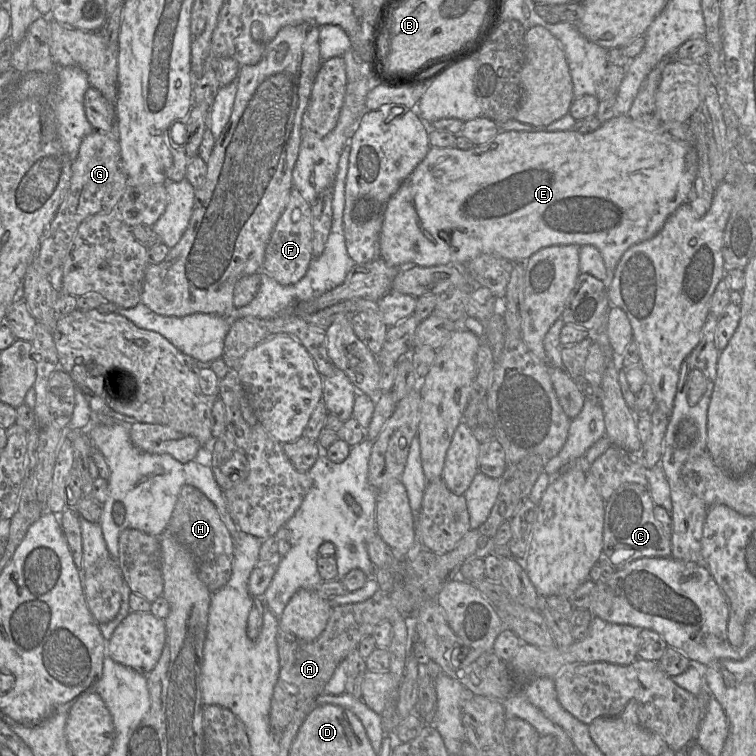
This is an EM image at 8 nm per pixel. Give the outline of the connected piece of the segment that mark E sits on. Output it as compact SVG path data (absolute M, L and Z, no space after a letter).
M616 115L597 130L582 134L577 131L526 132L500 131L490 143L475 146L470 150L457 147L430 147L425 158L404 180L397 192L389 199L379 237L380 258L388 265L404 269L406 265L423 267L437 265L464 265L481 254L495 254L512 262L526 262L542 248L554 245L595 246L601 253L609 275L631 246L654 237L667 219L683 203L698 171L698 155L693 144L688 122L661 122L655 130L646 130L629 115Z

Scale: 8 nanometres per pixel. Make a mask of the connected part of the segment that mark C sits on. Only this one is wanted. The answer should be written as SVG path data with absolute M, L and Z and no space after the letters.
M636 483L621 485L606 501L602 552L618 570L640 558L671 556L672 535L664 533L654 516L654 506L648 488Z

